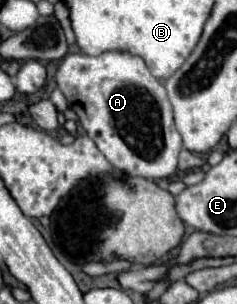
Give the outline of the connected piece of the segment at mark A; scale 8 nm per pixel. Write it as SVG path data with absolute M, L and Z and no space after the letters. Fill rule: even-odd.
M105 52L99 56L67 54L55 74L69 108L77 112L87 136L103 156L121 172L147 180L171 178L183 148L173 122L173 108L165 86L151 76L149 68L127 52Z

